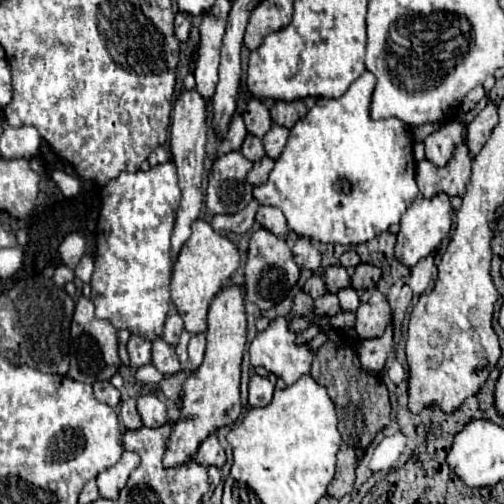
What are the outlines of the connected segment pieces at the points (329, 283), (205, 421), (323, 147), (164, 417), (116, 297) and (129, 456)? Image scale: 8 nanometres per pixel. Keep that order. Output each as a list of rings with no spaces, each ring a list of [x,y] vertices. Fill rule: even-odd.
[[[330,266],[326,272],[324,272],[324,284],[326,284],[326,290],[330,294],[336,294],[338,290],[344,290],[344,288],[350,288],[350,274],[346,268],[342,266]]]
[[[228,284],[216,294],[208,310],[206,356],[200,368],[186,378],[182,386],[180,418],[172,424],[172,434],[164,452],[164,466],[180,466],[198,452],[198,446],[222,426],[232,426],[242,410],[240,404],[240,364],[246,348],[246,312],[244,294],[238,286]]]
[[[364,72],[358,80],[352,82],[346,94],[340,98],[318,98],[316,106],[302,118],[294,128],[308,128],[300,132],[296,138],[296,164],[290,160],[290,138],[276,160],[274,170],[266,184],[254,188],[254,198],[262,206],[280,208],[288,220],[290,230],[298,236],[308,236],[312,240],[330,242],[330,244],[364,244],[382,232],[386,232],[392,224],[398,224],[406,208],[418,198],[418,186],[414,180],[416,160],[412,154],[412,136],[410,126],[400,122],[398,118],[388,120],[372,120],[370,118],[370,98],[376,86],[376,78],[372,72]]]
[[[152,394],[138,398],[138,412],[140,412],[140,416],[142,416],[144,426],[150,426],[150,428],[164,426],[164,424],[170,420],[170,418],[168,418],[166,404],[160,402],[160,400],[158,400],[156,396],[152,396]]]
[[[158,164],[148,172],[126,172],[102,190],[102,210],[96,226],[96,258],[92,302],[96,316],[110,320],[118,330],[128,328],[148,340],[162,336],[170,306],[170,234],[180,206],[176,166]]]
[[[124,452],[120,462],[116,462],[114,466],[106,468],[102,474],[98,474],[98,490],[102,498],[110,498],[110,500],[118,500],[120,490],[126,486],[130,474],[138,468],[138,454],[136,452]]]

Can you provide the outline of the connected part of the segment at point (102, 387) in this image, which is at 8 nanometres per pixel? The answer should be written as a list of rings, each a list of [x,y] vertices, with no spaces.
[[[96,382],[94,396],[96,396],[96,400],[100,400],[112,408],[116,408],[120,404],[120,390],[116,390],[110,382]]]

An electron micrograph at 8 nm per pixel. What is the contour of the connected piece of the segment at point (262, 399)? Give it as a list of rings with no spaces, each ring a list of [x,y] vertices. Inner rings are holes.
[[[252,376],[250,386],[248,386],[248,406],[268,406],[272,402],[274,394],[274,384],[268,378],[262,376]]]

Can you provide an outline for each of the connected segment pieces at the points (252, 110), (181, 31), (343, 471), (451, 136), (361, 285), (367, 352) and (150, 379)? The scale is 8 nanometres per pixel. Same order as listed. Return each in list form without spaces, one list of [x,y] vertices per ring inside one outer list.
[[[250,98],[246,104],[246,110],[242,114],[244,122],[246,122],[246,130],[258,138],[262,138],[270,126],[272,126],[272,118],[270,118],[270,110],[256,98]]]
[[[178,12],[176,14],[176,24],[174,24],[174,32],[176,32],[176,38],[180,42],[186,42],[188,40],[188,34],[190,34],[190,28],[192,28],[192,22],[190,22],[190,16]]]
[[[344,446],[338,452],[338,464],[336,464],[336,476],[332,484],[328,486],[328,496],[340,500],[342,496],[352,492],[354,486],[354,470],[356,470],[356,452],[348,446]]]
[[[460,118],[444,122],[438,130],[434,130],[426,140],[426,160],[434,166],[446,166],[450,158],[454,156],[454,150],[462,144],[462,136],[466,132],[466,126]]]
[[[360,264],[360,266],[354,268],[352,288],[354,288],[354,290],[374,290],[380,278],[382,278],[382,272],[380,272],[376,266]]]
[[[388,324],[386,332],[380,338],[360,342],[358,358],[360,358],[362,370],[378,376],[384,368],[384,362],[386,362],[390,350],[392,350],[392,324]]]
[[[148,364],[148,366],[142,366],[136,371],[135,378],[142,384],[158,384],[164,376],[156,370],[154,364]]]

